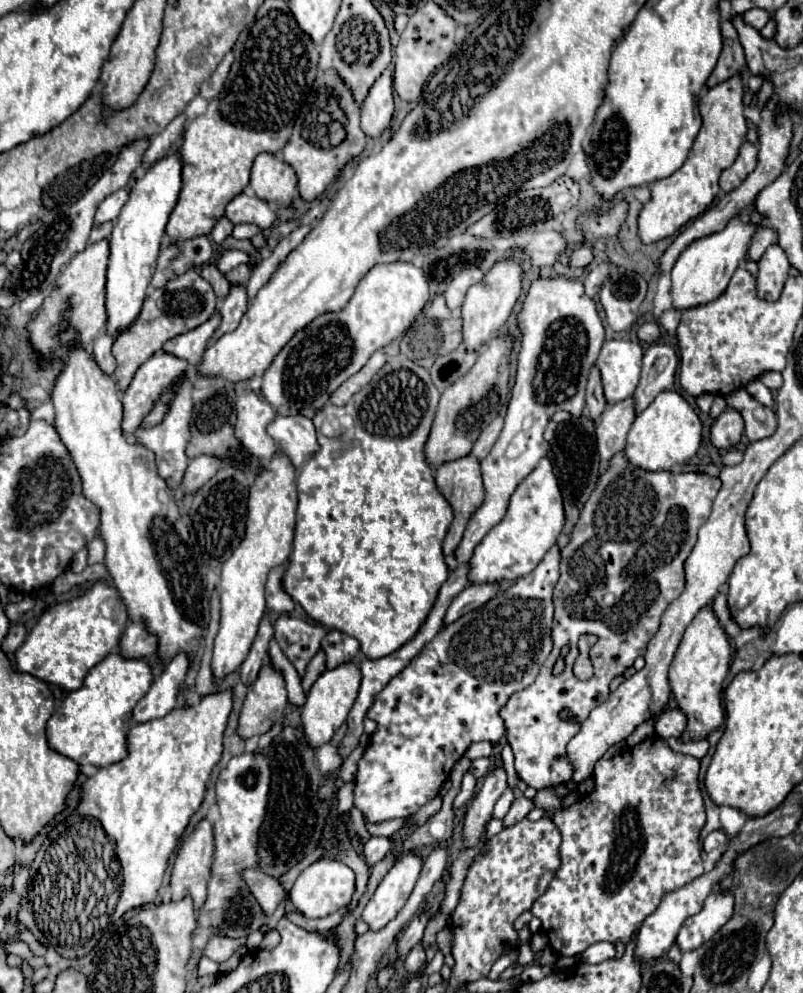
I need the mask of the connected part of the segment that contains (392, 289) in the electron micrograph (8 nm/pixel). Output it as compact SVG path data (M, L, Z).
M411 263L375 265L357 285L351 301L339 313L327 313L309 323L281 349L263 373L261 395L279 415L301 413L313 419L333 391L355 375L369 357L401 337L429 301L429 285L421 269Z

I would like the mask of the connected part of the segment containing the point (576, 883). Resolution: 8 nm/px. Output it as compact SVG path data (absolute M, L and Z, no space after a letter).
M651 735L613 759L599 759L593 771L595 789L571 807L551 813L563 841L561 869L549 889L533 903L531 913L541 919L541 931L557 955L577 957L597 941L629 941L639 923L659 907L661 899L703 875L699 835L705 827L705 803L699 787L699 761L675 753L659 735Z

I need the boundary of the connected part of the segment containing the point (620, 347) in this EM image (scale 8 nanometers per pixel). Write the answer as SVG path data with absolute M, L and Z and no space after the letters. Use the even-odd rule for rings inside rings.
M611 339L603 343L597 367L603 377L605 399L609 405L633 395L639 383L641 357L643 349L637 341Z

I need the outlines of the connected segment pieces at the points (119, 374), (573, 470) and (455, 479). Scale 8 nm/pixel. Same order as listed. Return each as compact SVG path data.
M189 271L185 273L189 275L189 285L185 285L183 289L189 289L187 293L169 293L169 303L167 303L167 295L165 295L165 289L157 291L155 295L149 295L141 307L141 313L137 315L137 319L131 323L129 329L121 331L117 337L115 337L115 343L113 343L113 357L117 359L117 369L115 369L115 381L117 381L117 387L121 391L125 391L135 375L135 371L139 369L141 363L145 363L153 353L161 351L163 343L169 341L171 337L179 335L179 333L185 333L185 331L191 331L193 327L205 323L213 311L215 311L215 293L211 289L211 285L195 271Z
M573 417L567 423L561 423L557 427L555 439L551 441L549 459L553 463L553 473L559 481L559 489L563 495L563 507L565 507L565 527L557 539L559 549L563 549L569 541L569 535L579 519L579 513L593 493L597 479L599 479L599 451L597 451L597 437L595 437L595 423L591 423L589 417Z
M469 453L469 455L461 457L461 459L447 461L447 463L439 465L435 469L435 481L437 481L439 489L443 491L443 495L447 497L447 501L451 503L451 507L455 511L455 519L453 519L453 523L449 527L449 533L445 537L445 543L443 543L443 553L449 555L449 553L453 553L457 549L457 545L459 545L465 529L467 529L467 523L469 523L471 515L481 507L481 503L485 499L485 489L483 489L481 471L479 471L479 459L473 453Z

